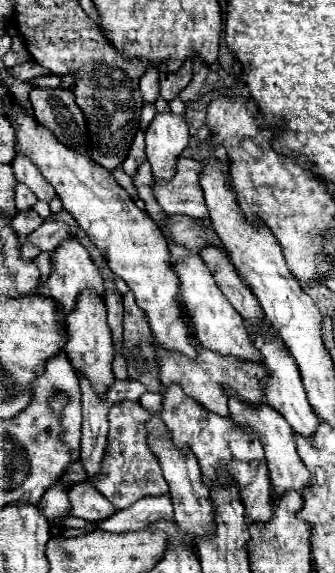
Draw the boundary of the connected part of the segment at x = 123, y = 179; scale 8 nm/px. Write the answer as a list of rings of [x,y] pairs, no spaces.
[[[116,166],[114,170],[110,170],[110,174],[118,180],[118,184],[120,184],[122,188],[126,188],[126,190],[128,190],[128,194],[130,194],[130,196],[132,196],[132,200],[134,200],[134,204],[136,204],[138,208],[142,208],[142,210],[144,210],[144,202],[138,198],[136,190],[134,190],[134,184],[132,184],[132,178],[130,178],[128,174],[124,174],[124,172],[122,172],[122,166]]]

